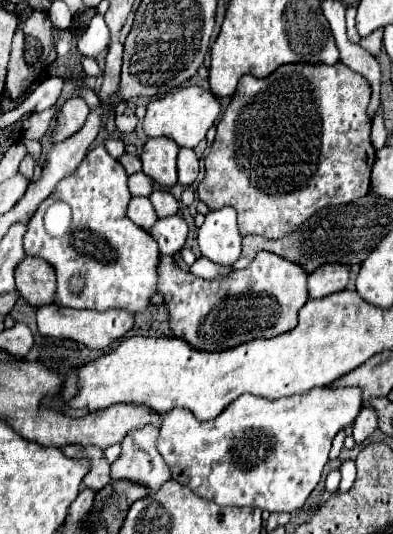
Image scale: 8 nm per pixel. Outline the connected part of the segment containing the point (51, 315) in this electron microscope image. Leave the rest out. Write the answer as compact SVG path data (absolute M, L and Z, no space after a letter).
M49 304L37 308L37 328L43 336L57 336L57 338L71 338L75 342L85 344L91 350L101 350L111 342L119 340L134 324L134 316L125 310L109 310L109 312L95 312L95 310L73 310L57 304Z

